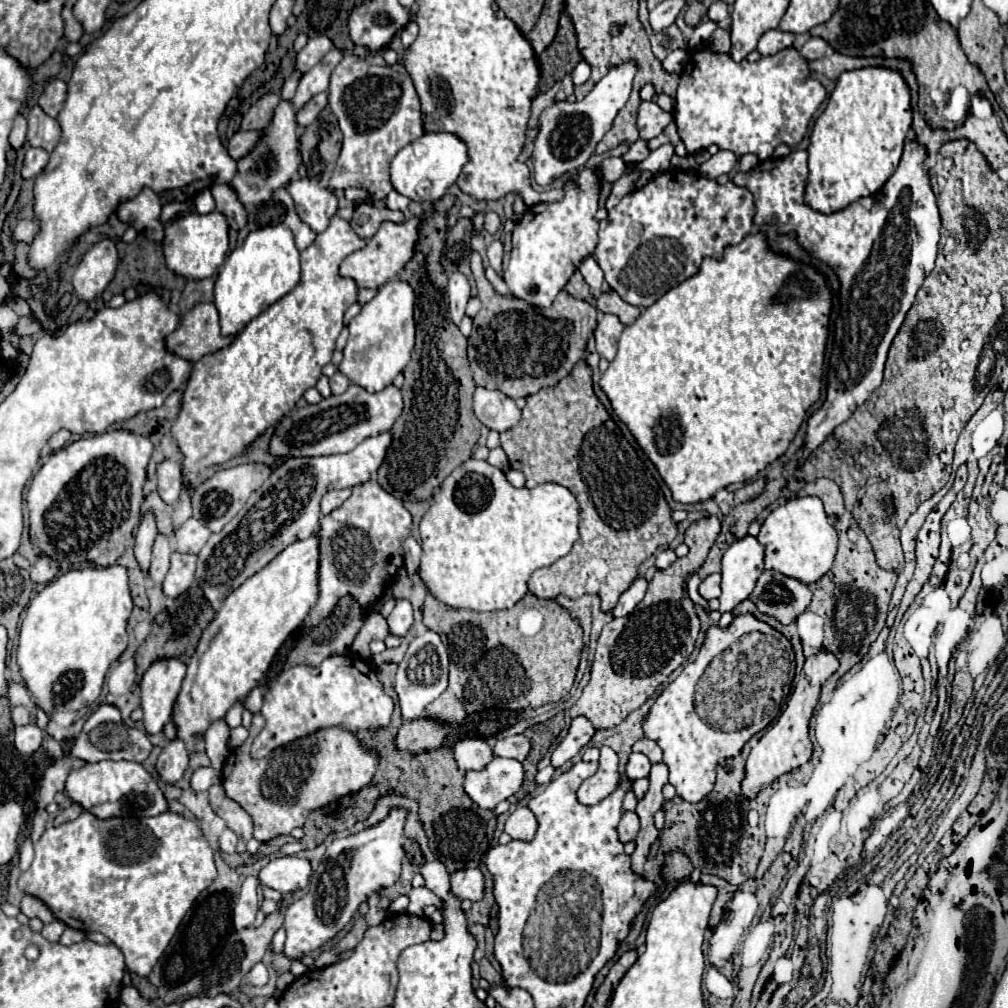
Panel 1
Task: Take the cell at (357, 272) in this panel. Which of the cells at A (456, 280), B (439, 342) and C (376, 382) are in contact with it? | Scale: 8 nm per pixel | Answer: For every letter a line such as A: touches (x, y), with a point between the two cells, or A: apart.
A: apart
B: touches (413, 248)
C: touches (387, 282)

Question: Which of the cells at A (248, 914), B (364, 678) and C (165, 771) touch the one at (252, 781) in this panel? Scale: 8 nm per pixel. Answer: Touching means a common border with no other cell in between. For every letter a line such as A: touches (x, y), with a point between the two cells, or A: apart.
A: apart
B: touches (291, 740)
C: apart

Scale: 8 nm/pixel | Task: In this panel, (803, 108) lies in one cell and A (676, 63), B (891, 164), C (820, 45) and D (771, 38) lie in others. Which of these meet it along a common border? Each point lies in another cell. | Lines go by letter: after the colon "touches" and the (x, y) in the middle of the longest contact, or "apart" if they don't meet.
A: touches (686, 62)
B: touches (810, 128)
C: touches (804, 56)
D: touches (776, 52)

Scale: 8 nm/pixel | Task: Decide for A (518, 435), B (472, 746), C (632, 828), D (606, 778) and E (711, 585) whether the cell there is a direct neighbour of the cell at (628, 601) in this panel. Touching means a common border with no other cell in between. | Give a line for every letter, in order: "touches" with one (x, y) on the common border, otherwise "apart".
A: touches (622, 593)
B: apart
C: apart
D: apart
E: apart

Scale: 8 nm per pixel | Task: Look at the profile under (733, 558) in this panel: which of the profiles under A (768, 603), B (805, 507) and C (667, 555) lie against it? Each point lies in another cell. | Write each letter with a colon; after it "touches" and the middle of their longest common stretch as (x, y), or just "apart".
A: touches (755, 583)
B: touches (764, 551)
C: apart

